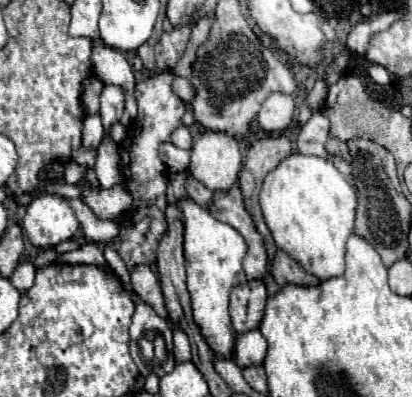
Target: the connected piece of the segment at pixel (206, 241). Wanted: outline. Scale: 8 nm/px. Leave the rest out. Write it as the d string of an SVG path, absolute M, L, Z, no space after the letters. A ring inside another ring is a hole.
M192 199L180 201L184 213L184 257L186 257L186 275L188 275L188 293L192 299L194 323L200 327L204 341L210 345L216 357L228 359L234 351L236 333L228 315L228 297L232 287L246 281L242 269L242 259L246 255L244 237L228 223L214 219L206 209L192 203Z

